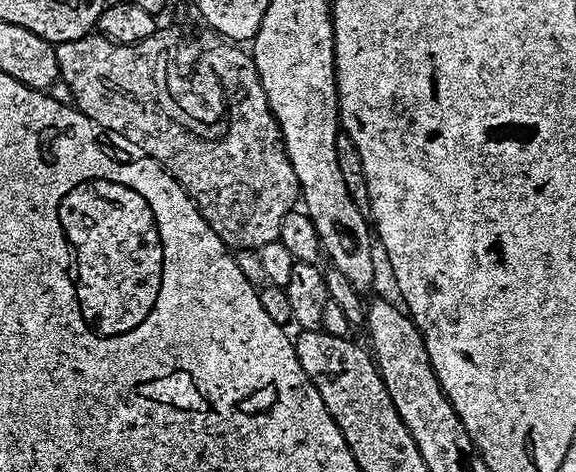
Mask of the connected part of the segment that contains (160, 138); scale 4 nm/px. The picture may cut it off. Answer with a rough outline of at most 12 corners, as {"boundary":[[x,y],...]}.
{"boundary":[[214,32],[55,46],[73,105],[232,251],[300,201],[255,59]]}

